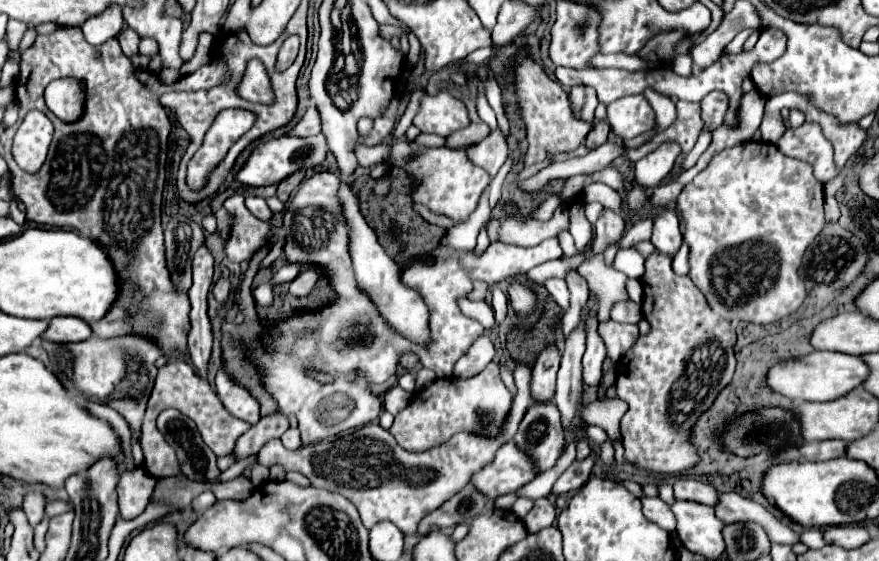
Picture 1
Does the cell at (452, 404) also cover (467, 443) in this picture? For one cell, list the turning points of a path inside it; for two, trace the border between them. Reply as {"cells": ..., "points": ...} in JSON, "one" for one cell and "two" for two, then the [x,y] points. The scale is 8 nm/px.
{"cells":"two","points":[[428,450],[446,443],[452,436],[460,432],[471,432],[483,437],[497,436],[499,431],[501,431],[502,422]]}

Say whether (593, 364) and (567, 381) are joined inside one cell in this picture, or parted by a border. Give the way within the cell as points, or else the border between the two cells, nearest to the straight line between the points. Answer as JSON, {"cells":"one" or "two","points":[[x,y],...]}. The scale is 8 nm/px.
{"cells":"two","points":[[583,319],[585,321],[586,333],[585,352],[582,360],[583,381],[585,382],[585,384]]}

